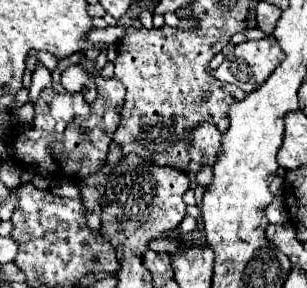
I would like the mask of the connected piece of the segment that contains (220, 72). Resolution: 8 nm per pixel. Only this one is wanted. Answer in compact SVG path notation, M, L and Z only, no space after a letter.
M274 36L262 40L248 40L238 44L224 62L212 70L212 76L236 84L246 94L254 92L284 60L284 52Z

